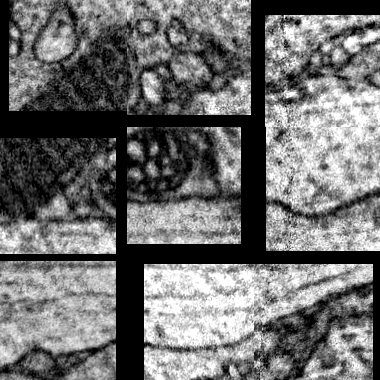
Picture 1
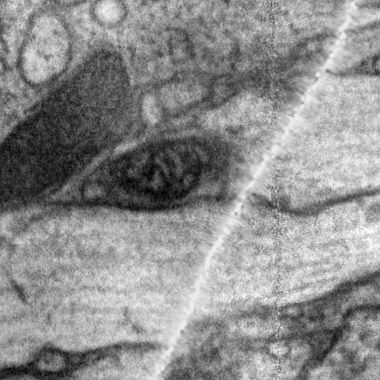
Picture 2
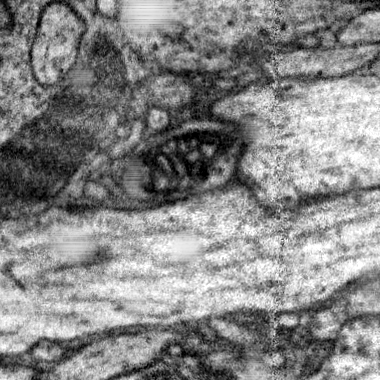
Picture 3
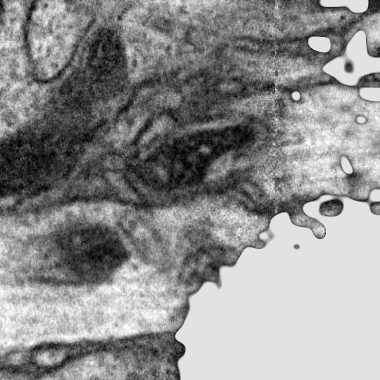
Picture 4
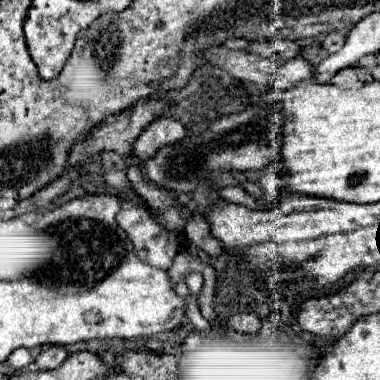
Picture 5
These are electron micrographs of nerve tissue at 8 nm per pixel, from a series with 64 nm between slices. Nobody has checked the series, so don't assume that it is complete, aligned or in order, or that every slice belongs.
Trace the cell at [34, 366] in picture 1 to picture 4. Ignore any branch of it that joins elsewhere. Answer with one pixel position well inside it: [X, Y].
[46, 358]

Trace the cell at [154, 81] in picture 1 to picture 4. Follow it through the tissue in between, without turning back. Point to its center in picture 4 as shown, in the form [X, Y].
[162, 124]

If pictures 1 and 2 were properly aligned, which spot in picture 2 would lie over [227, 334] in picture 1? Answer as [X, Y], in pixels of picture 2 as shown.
[215, 316]

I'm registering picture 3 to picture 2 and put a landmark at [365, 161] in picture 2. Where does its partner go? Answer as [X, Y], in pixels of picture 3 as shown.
[360, 155]

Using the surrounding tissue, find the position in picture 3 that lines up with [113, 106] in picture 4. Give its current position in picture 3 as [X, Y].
[113, 109]

